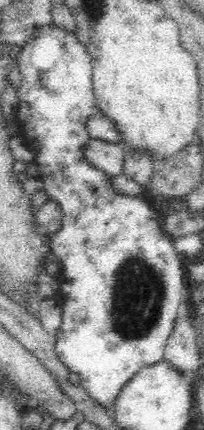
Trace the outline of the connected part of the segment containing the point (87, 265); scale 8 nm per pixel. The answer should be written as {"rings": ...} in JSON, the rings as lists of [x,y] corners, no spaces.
{"rings":[[[54,25],[38,28],[30,41],[22,46],[22,51],[17,55],[17,66],[22,74],[20,89],[17,91],[18,99],[21,102],[16,117],[16,122],[20,126],[19,134],[23,137],[23,142],[28,150],[34,154],[34,163],[40,169],[38,178],[44,182],[43,191],[46,192],[48,200],[56,202],[60,206],[62,214],[64,214],[62,227],[60,227],[58,233],[50,236],[51,251],[56,253],[56,259],[63,265],[64,277],[67,281],[65,284],[59,285],[60,294],[56,296],[61,308],[61,323],[54,335],[54,349],[58,360],[66,366],[69,373],[78,374],[79,384],[84,388],[85,393],[96,400],[100,406],[106,408],[108,413],[112,414],[113,403],[117,395],[122,387],[132,379],[132,376],[136,375],[142,368],[164,360],[166,342],[172,333],[174,321],[176,315],[178,315],[178,306],[187,298],[182,284],[184,272],[178,254],[174,250],[174,239],[168,236],[157,223],[159,212],[151,207],[150,202],[146,201],[142,195],[130,197],[130,195],[120,195],[120,193],[115,193],[112,189],[109,189],[110,176],[92,166],[83,155],[82,147],[90,138],[88,132],[86,132],[86,121],[90,119],[91,115],[98,113],[99,109],[93,92],[93,59],[84,44],[78,41],[76,34]]]}

